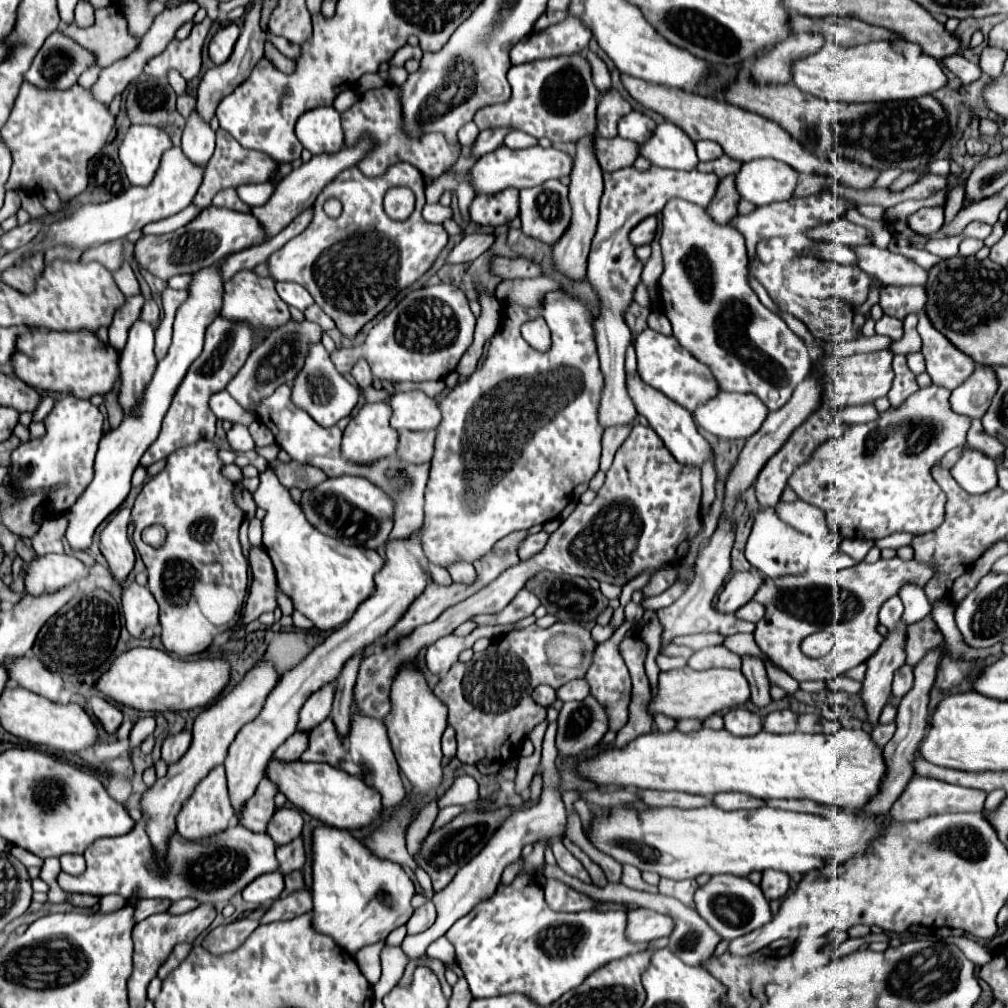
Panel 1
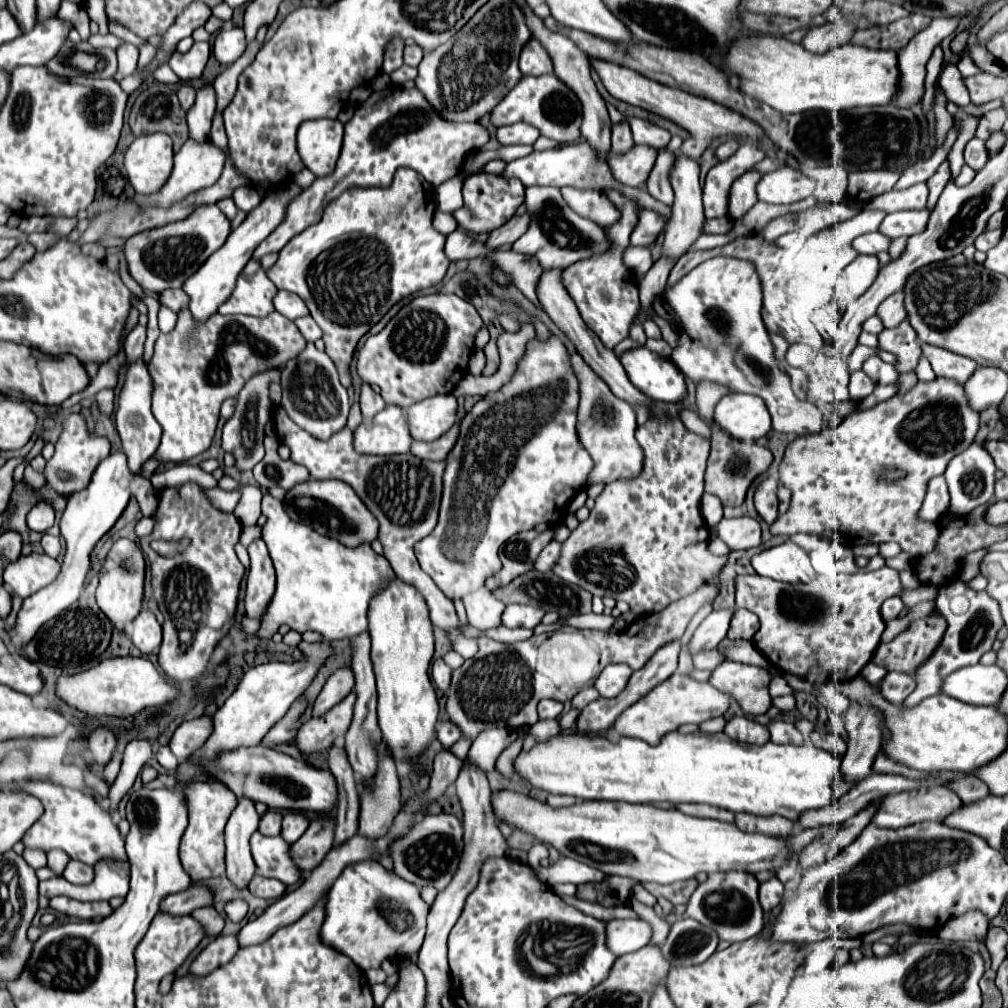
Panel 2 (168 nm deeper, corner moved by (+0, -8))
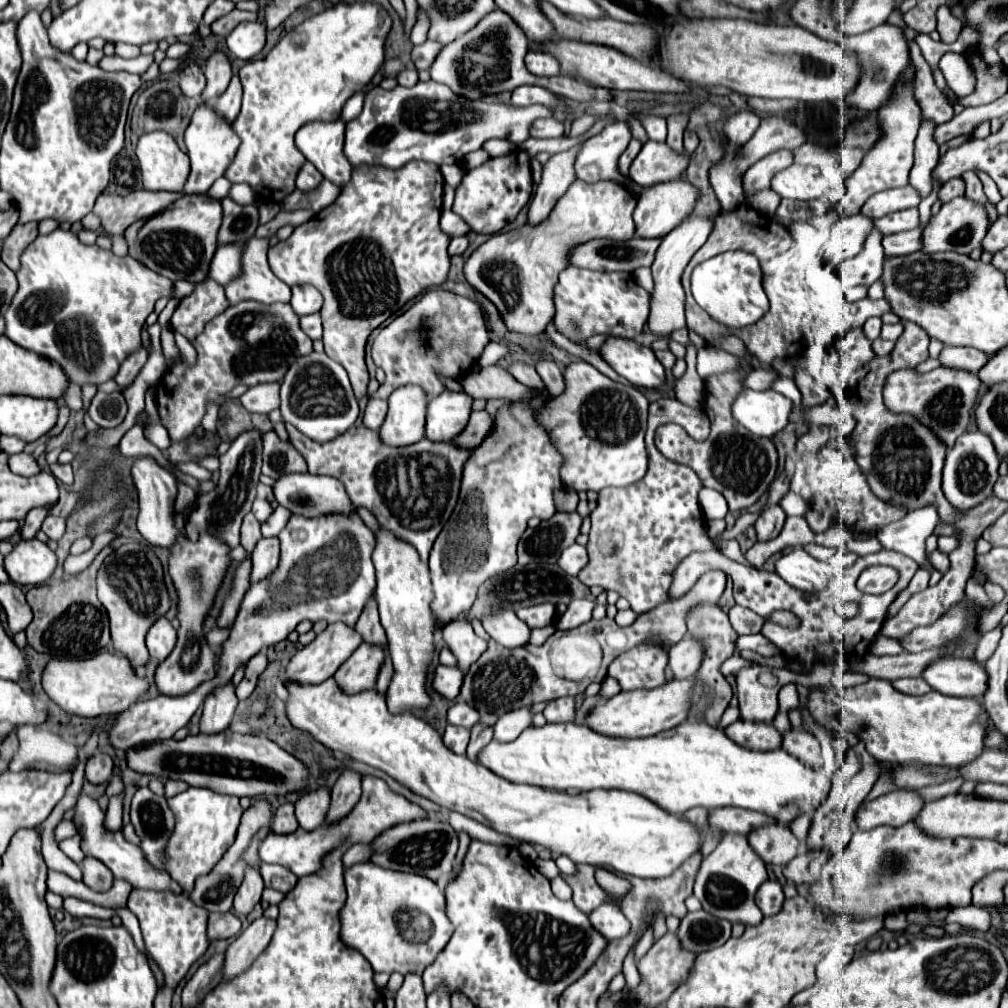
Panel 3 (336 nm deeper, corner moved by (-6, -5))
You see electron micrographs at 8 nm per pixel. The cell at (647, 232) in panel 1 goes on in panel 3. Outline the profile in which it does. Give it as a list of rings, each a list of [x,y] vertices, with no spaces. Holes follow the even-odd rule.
[[[684,178],[646,188],[646,194],[638,196],[638,204],[634,210],[636,234],[642,238],[662,238],[666,232],[670,232],[674,226],[678,226],[678,222],[682,222],[682,218],[686,218],[686,214],[690,214],[690,210],[694,210],[698,198],[700,198],[700,190]]]

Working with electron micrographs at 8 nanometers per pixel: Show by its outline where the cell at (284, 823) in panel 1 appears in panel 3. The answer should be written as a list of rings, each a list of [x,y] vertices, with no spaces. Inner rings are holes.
[[[320,786],[298,798],[296,818],[304,830],[314,830],[324,824],[328,808],[330,808],[330,788]]]

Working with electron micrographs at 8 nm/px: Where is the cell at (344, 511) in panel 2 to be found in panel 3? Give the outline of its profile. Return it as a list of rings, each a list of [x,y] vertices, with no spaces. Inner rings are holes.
[[[284,474],[278,478],[272,486],[274,498],[278,500],[280,506],[288,508],[292,514],[302,514],[308,518],[322,516],[322,514],[332,514],[332,512],[352,512],[354,506],[344,490],[344,486],[332,478],[332,476],[314,476],[314,474]]]

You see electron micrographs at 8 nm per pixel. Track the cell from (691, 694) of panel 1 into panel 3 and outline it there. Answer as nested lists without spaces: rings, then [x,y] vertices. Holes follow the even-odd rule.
[[[668,680],[664,686],[652,690],[624,690],[608,698],[604,704],[594,706],[586,716],[586,726],[598,734],[614,738],[646,738],[670,730],[688,718],[692,706],[692,686],[692,680]]]

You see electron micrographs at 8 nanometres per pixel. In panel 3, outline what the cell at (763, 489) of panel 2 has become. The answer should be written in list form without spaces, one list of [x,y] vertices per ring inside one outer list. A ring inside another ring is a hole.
[[[774,506],[774,508],[768,508],[760,514],[760,518],[756,520],[754,528],[756,528],[756,536],[758,540],[772,540],[780,534],[782,526],[784,526],[784,520],[786,520],[786,514],[780,506]]]

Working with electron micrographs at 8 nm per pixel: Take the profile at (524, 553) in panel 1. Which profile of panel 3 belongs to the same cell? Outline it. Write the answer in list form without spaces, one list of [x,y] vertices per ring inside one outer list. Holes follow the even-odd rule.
[[[572,544],[570,548],[566,548],[558,560],[558,566],[570,574],[570,576],[578,576],[578,572],[586,566],[588,562],[588,554],[586,554],[586,546],[580,544]]]

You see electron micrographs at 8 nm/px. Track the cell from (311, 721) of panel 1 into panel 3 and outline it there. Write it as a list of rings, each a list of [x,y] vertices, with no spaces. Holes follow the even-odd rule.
[[[364,642],[338,668],[334,678],[346,694],[372,690],[374,678],[378,678],[378,666],[382,666],[384,656],[386,656],[386,650],[382,650],[382,646],[370,646],[368,642]]]

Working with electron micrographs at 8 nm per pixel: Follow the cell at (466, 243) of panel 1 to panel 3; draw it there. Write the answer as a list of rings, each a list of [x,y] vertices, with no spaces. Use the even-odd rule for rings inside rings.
[[[576,144],[574,148],[554,154],[542,170],[542,180],[536,188],[534,200],[530,202],[530,210],[528,210],[528,222],[530,224],[538,224],[542,220],[548,218],[548,214],[552,212],[552,208],[556,206],[558,198],[568,190],[568,186],[576,180],[574,174],[574,158],[578,156],[578,150],[582,148],[582,144]]]

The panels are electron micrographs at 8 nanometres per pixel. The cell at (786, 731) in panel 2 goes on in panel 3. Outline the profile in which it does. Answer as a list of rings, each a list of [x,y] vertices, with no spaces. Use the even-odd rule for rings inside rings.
[[[790,730],[790,732],[786,732],[782,748],[788,754],[794,754],[794,758],[798,758],[800,762],[806,762],[806,766],[822,766],[820,744],[808,732],[802,732],[802,730]]]

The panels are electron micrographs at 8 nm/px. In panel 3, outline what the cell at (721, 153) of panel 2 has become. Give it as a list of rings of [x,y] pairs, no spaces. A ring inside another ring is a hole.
[[[742,110],[738,114],[732,114],[726,122],[724,122],[724,134],[734,142],[734,144],[746,144],[750,140],[750,136],[756,132],[760,124],[760,118],[756,112],[752,110]]]

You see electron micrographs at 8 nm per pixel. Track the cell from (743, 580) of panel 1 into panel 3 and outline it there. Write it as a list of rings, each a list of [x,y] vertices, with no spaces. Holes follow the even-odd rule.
[[[682,638],[668,650],[668,668],[674,678],[690,678],[698,672],[702,656],[702,644],[696,638]]]

